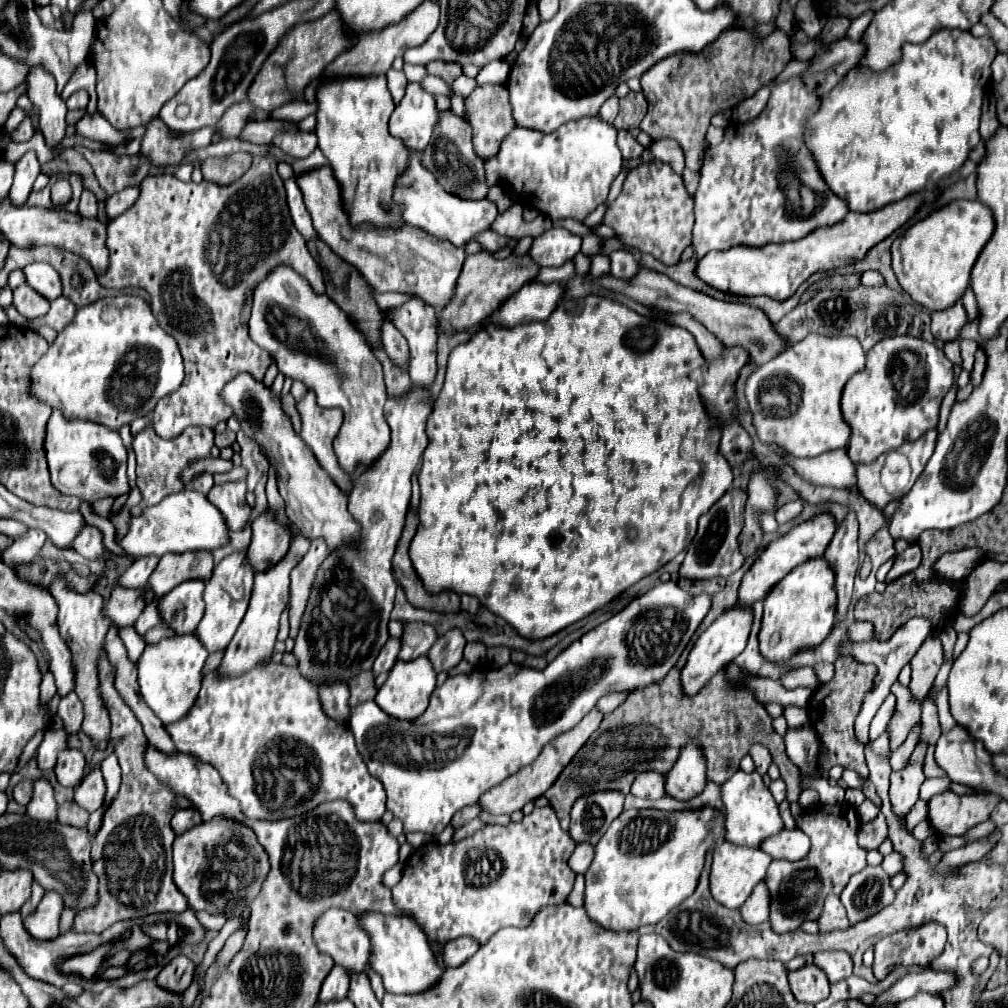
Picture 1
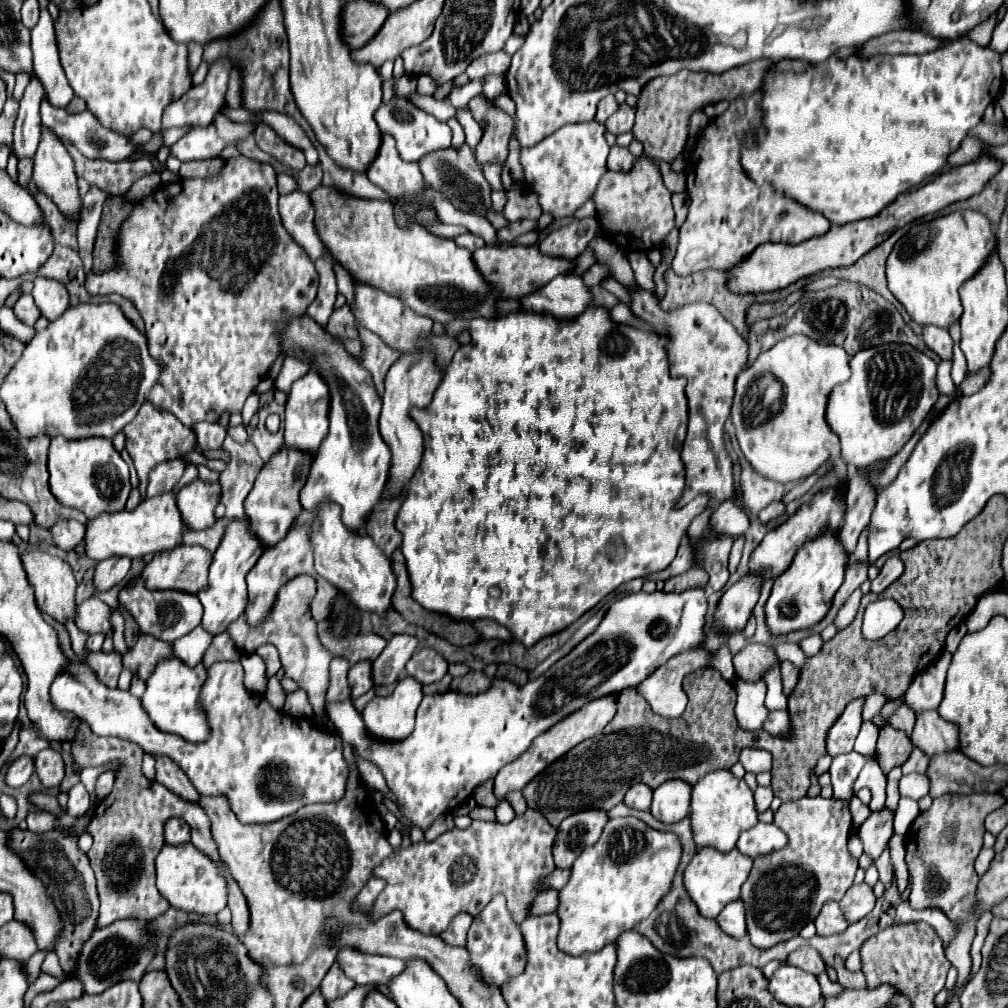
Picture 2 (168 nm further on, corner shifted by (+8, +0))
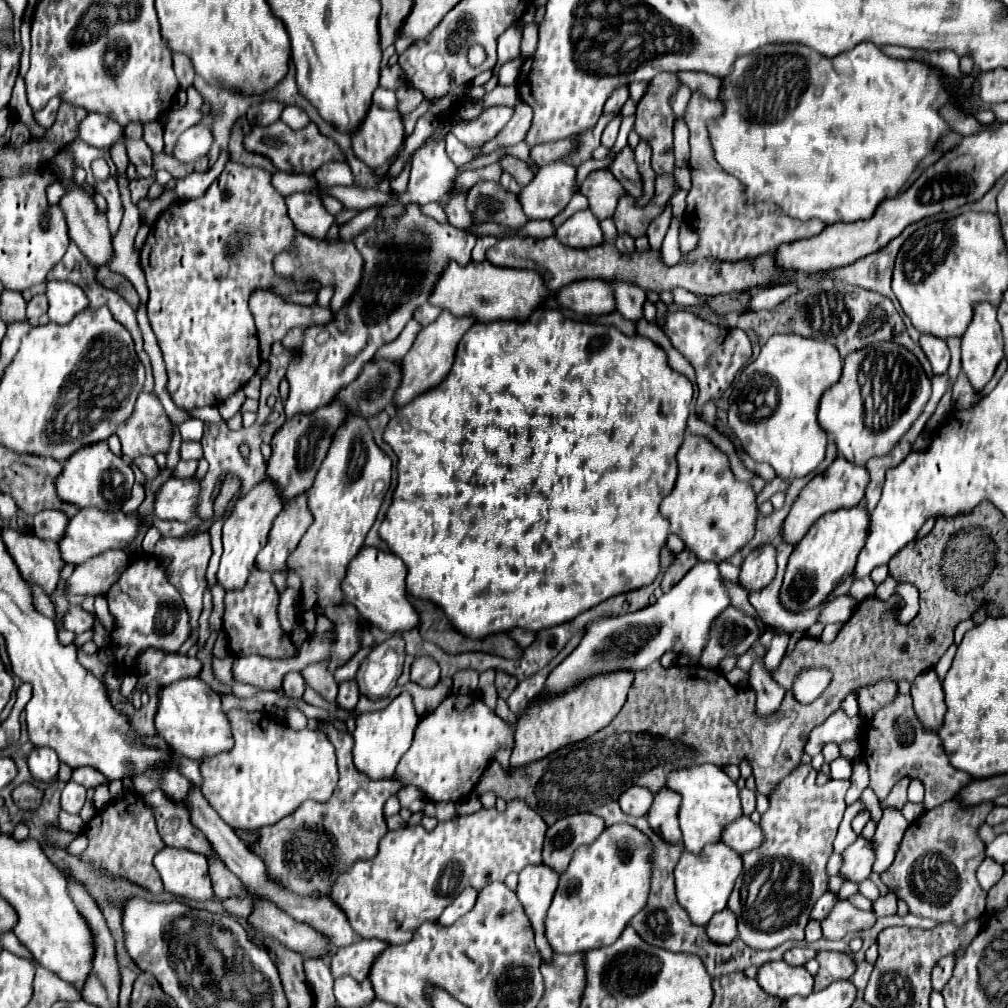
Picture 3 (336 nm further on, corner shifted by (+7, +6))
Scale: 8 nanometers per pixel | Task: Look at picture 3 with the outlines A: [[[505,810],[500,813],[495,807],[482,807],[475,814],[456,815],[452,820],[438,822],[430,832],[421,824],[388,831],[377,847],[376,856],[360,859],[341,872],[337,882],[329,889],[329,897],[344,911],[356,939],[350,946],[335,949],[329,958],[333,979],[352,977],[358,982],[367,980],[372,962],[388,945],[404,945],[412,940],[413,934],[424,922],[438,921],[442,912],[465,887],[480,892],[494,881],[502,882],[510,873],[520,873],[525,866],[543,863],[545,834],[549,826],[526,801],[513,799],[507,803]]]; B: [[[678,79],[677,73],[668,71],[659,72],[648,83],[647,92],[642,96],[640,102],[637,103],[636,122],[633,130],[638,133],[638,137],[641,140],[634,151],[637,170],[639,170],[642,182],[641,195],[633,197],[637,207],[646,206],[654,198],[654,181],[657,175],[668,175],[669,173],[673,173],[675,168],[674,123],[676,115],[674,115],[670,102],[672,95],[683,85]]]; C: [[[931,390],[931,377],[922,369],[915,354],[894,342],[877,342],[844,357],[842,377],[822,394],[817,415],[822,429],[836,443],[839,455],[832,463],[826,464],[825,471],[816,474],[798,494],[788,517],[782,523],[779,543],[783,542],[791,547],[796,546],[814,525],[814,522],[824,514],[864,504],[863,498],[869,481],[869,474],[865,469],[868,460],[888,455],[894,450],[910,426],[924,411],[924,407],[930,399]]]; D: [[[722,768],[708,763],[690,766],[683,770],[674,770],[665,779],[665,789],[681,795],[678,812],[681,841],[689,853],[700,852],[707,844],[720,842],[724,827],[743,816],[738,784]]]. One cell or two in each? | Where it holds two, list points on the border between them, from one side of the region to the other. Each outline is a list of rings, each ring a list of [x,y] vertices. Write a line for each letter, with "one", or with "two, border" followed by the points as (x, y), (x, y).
A: two, border (356, 938), (371, 937), (389, 944)
B: two, border (641, 140), (643, 139), (650, 147), (651, 167), (656, 175)
C: two, border (839, 455), (843, 455), (849, 461), (864, 467)
D: one

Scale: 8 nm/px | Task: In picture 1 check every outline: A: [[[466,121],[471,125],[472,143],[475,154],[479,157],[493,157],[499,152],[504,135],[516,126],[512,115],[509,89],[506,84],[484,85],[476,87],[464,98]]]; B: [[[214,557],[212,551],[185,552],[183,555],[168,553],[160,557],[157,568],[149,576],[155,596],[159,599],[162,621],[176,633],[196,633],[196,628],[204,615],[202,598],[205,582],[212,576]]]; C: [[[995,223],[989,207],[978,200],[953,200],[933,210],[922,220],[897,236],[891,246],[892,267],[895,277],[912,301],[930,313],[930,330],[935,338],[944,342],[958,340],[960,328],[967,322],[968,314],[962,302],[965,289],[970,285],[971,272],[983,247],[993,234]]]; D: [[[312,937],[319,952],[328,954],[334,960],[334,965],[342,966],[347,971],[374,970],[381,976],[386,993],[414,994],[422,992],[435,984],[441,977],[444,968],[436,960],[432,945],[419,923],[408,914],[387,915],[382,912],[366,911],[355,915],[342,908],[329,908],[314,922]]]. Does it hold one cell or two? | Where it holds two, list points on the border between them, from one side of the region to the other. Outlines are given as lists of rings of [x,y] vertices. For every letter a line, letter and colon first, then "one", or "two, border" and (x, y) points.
A: one
B: two, border (205, 581), (201, 578), (187, 579), (173, 587), (159, 599)
C: two, border (961, 299), (944, 309), (931, 310), (929, 312)
D: two, border (358, 915), (356, 922), (365, 932), (369, 941), (367, 956), (369, 967)

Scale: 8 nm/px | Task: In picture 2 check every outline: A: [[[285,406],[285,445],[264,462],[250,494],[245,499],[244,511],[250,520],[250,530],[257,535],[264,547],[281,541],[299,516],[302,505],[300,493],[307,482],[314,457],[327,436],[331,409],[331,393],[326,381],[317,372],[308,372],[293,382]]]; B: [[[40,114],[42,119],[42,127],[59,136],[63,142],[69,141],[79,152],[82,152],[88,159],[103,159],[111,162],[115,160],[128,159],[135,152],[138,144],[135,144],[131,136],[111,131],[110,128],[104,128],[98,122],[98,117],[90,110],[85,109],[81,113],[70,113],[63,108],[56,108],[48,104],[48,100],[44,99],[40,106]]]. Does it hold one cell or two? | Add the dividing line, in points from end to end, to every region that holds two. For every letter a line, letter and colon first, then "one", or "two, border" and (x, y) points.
A: two, border (285, 445), (301, 448), (314, 454)
B: one

